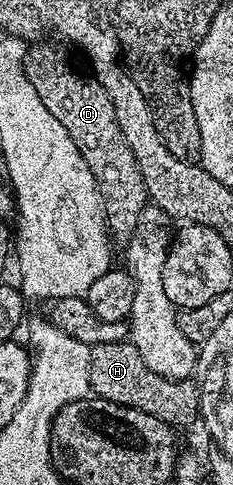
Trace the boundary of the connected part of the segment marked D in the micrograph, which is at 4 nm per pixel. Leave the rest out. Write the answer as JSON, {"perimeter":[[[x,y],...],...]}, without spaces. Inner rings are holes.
{"perimeter":[[[35,45],[29,51],[25,63],[27,79],[33,89],[43,99],[45,109],[65,125],[69,137],[73,137],[73,145],[85,157],[85,165],[99,186],[99,196],[103,198],[103,213],[107,220],[107,230],[114,242],[126,245],[131,239],[133,229],[137,229],[137,221],[141,213],[149,206],[145,181],[141,177],[141,169],[137,165],[137,157],[133,157],[133,149],[125,145],[125,137],[120,131],[115,117],[115,105],[108,92],[81,79],[63,59],[53,59],[53,51],[47,45]]]}

